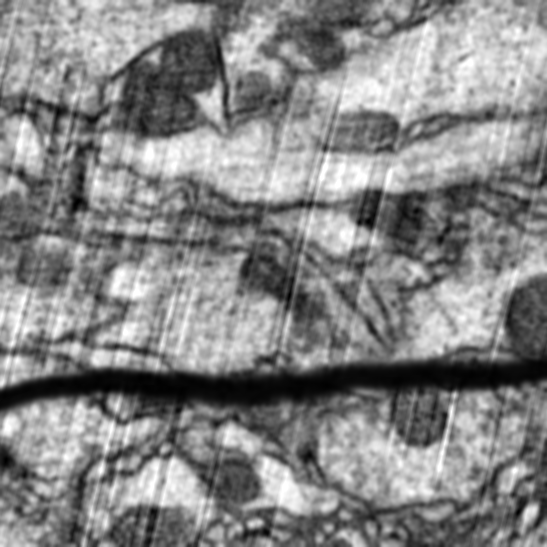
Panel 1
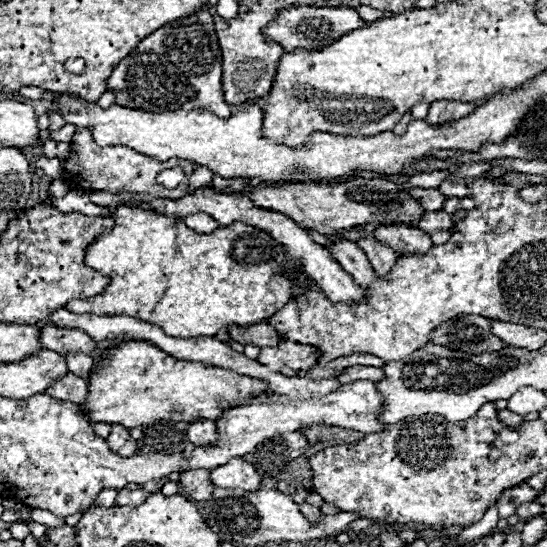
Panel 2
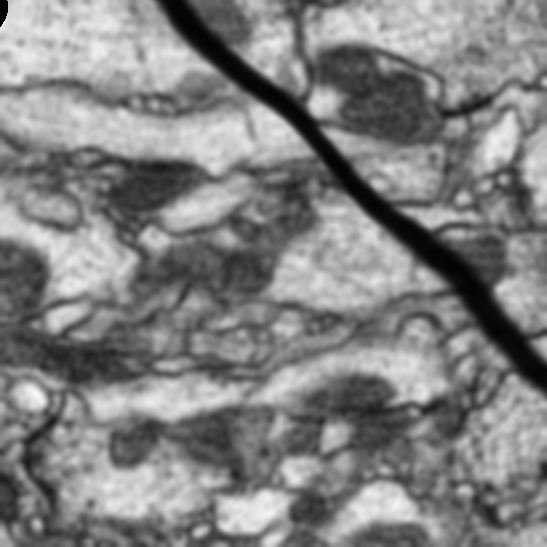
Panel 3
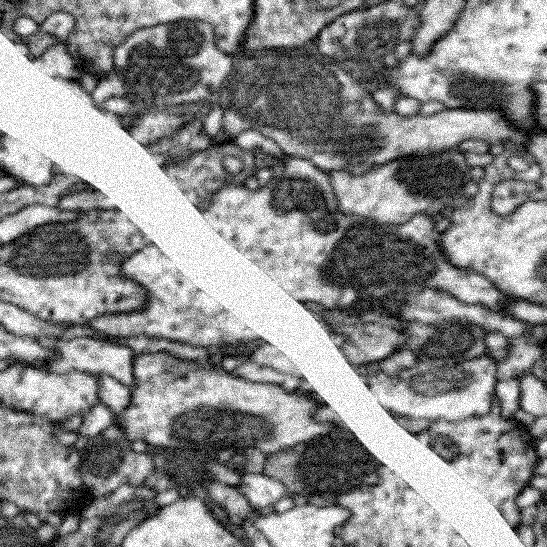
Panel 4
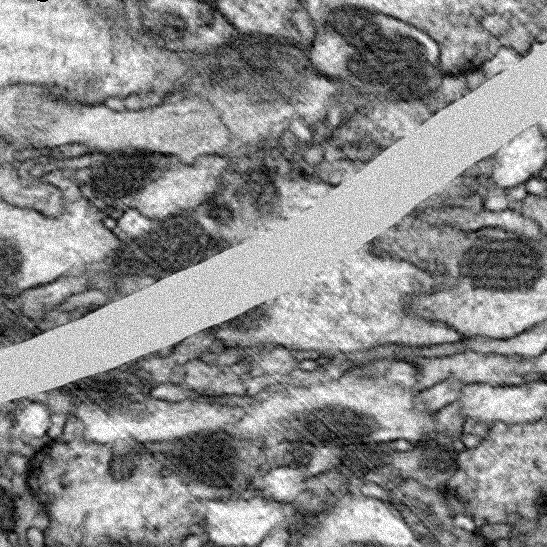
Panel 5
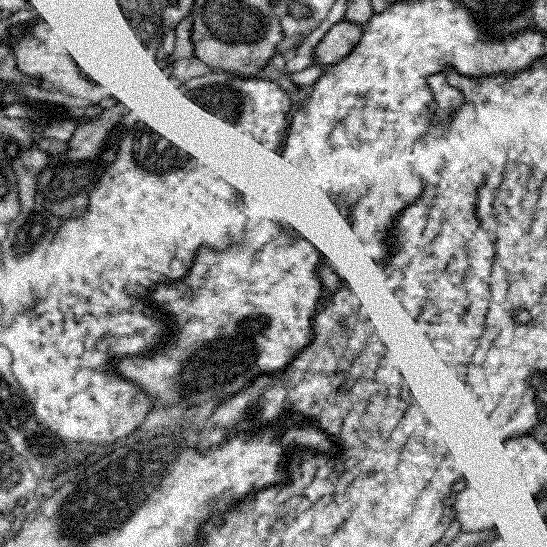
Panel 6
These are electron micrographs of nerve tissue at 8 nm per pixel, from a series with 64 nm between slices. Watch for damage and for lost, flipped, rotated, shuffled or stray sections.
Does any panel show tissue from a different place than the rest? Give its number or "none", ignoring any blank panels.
6

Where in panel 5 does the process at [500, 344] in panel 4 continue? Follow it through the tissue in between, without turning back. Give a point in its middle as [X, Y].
[58, 320]

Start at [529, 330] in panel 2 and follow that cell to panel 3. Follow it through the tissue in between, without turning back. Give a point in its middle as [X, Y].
[55, 321]

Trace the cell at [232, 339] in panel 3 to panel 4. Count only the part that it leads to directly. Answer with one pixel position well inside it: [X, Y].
[369, 343]

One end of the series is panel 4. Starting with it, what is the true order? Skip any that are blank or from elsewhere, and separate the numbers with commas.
4, 5, 3, 1, 2

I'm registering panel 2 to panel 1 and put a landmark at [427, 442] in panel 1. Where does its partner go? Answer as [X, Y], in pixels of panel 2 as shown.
[430, 469]

